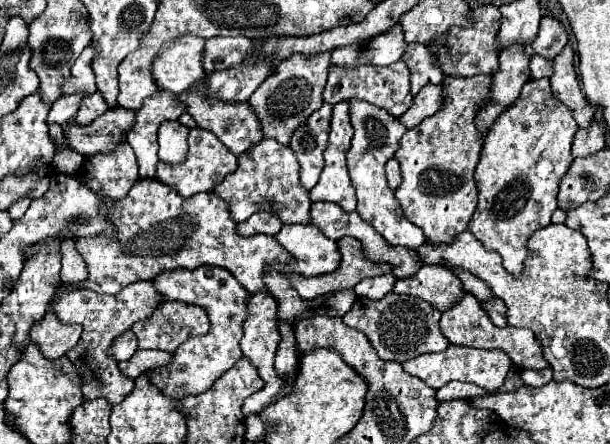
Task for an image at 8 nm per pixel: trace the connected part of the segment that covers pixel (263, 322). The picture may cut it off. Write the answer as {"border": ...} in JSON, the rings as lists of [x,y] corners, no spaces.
{"border":[[[252,293],[252,295],[248,295],[246,309],[248,309],[248,317],[244,319],[244,325],[242,325],[244,337],[240,341],[240,347],[242,347],[244,357],[248,357],[256,365],[256,369],[258,369],[260,377],[264,379],[266,387],[260,393],[254,393],[252,397],[248,397],[248,401],[244,401],[244,407],[242,407],[244,415],[246,413],[260,413],[260,409],[266,409],[268,401],[272,401],[272,397],[276,393],[280,393],[280,375],[274,369],[274,355],[276,355],[276,349],[278,349],[278,345],[282,341],[280,331],[278,331],[276,301],[272,299],[270,293]]]}

